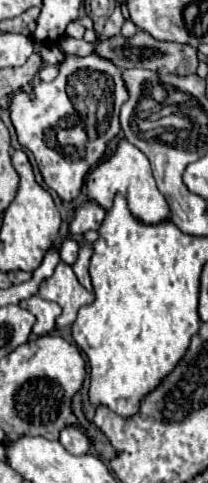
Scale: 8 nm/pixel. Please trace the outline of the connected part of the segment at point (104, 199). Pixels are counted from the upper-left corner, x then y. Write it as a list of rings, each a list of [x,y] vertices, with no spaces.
[[[121,139],[115,147],[115,151],[111,153],[111,157],[107,157],[105,161],[101,161],[93,171],[89,171],[87,175],[87,191],[89,197],[93,201],[97,201],[101,207],[111,209],[113,197],[117,191],[121,191],[127,197],[128,207],[131,213],[141,219],[143,223],[159,223],[169,219],[169,207],[165,197],[159,193],[153,173],[151,173],[151,165],[149,159],[143,151],[139,151],[135,145],[131,145],[129,141]]]

